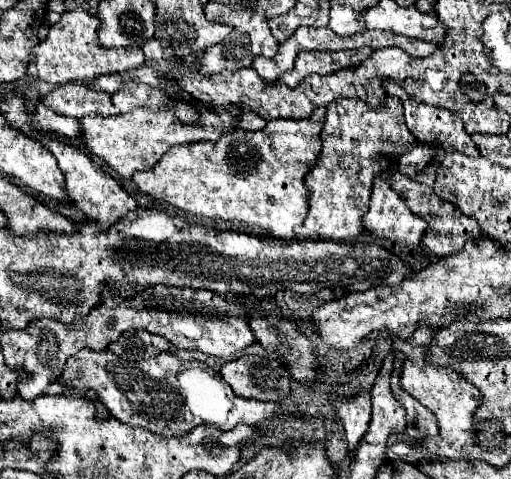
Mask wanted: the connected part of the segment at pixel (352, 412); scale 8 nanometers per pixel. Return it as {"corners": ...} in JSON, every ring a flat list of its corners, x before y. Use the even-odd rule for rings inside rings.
{"corners":[[361,392,359,396,355,396,351,400,337,402,337,414,343,422,349,450,351,450,351,454,355,454,363,434,369,428,369,420,371,420,371,398,369,398,369,394]]}

